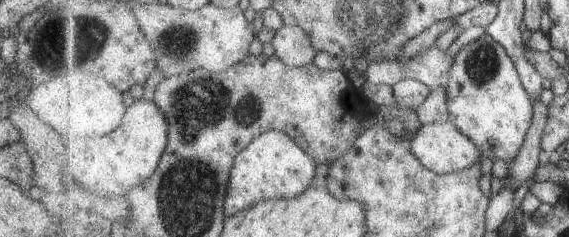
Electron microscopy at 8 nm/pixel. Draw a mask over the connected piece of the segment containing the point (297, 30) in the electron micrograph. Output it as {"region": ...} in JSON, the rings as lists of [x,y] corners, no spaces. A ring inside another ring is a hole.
{"region":[[[284,26],[277,32],[272,44],[276,48],[276,55],[292,67],[313,64],[319,54],[313,37],[301,27]]]}

